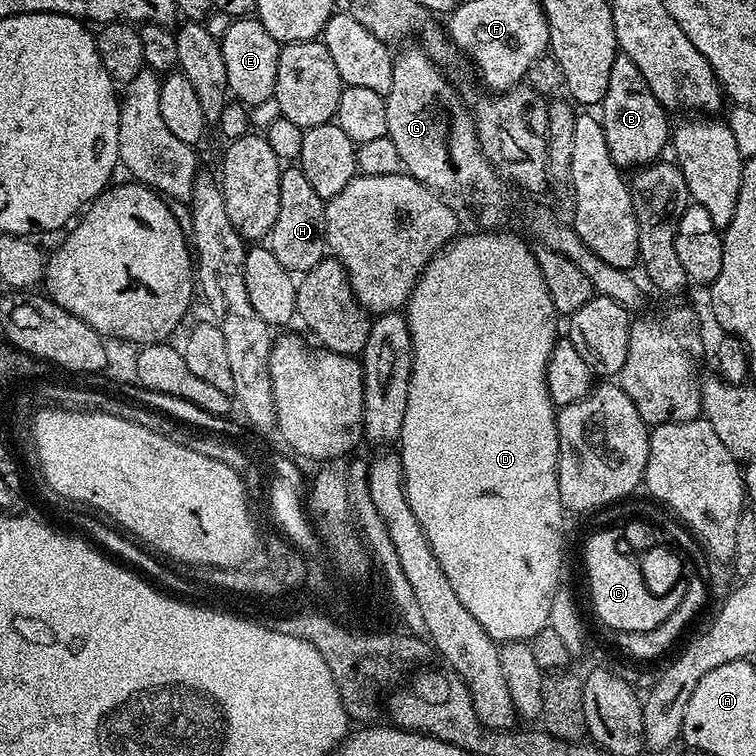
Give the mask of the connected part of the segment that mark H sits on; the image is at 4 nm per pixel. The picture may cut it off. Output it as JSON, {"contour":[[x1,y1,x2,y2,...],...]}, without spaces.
{"contour":[[288,166,281,171,278,182,278,218,272,231,266,237,266,246,293,274,314,270,318,262,326,259,328,239,326,238,326,201,314,191,314,186,302,174,299,166]]}

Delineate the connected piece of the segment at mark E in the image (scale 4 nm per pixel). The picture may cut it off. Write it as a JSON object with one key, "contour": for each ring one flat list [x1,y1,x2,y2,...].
{"contour":[[254,16,233,19,220,41,220,48,226,64,229,91,239,103,253,108,273,99,276,93,281,45,276,39,271,38,260,20]]}

